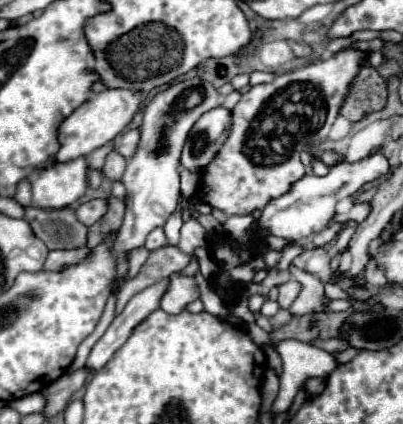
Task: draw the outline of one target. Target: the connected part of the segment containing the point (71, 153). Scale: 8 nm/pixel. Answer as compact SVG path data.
M105 89L97 95L91 95L83 105L79 105L69 117L63 119L63 123L57 129L57 141L59 151L53 161L65 163L73 161L77 157L85 157L93 153L97 147L109 143L113 137L117 137L133 119L133 115L139 111L141 93L139 91L127 91L127 89Z

